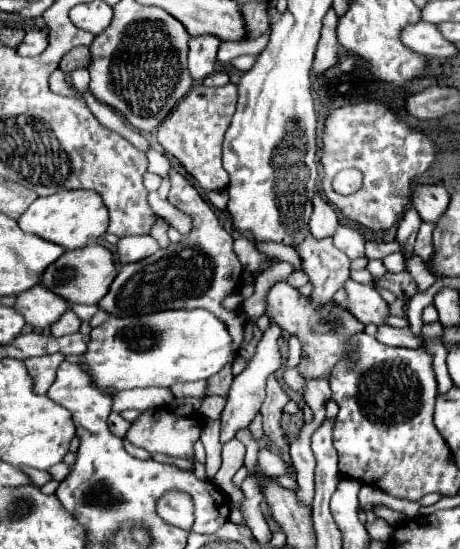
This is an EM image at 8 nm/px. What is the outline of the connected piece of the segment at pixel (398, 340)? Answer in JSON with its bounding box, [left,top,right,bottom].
[375,324,423,348]

